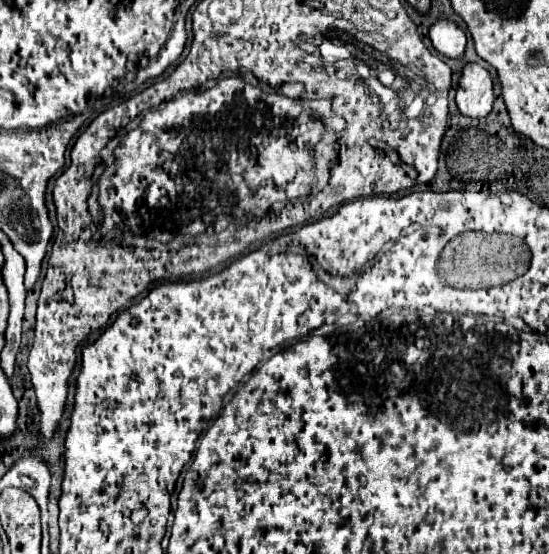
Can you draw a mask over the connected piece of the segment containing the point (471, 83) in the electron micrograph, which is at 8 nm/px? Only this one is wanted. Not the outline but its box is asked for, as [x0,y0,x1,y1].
[457,63,495,119]

